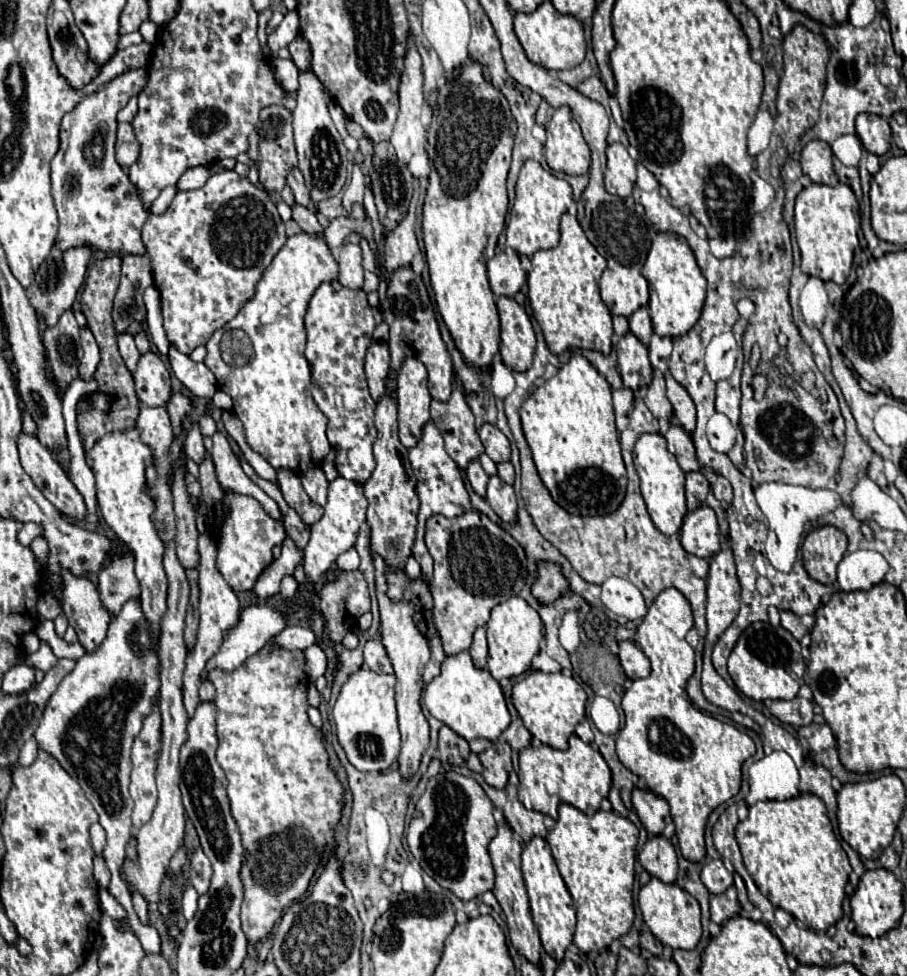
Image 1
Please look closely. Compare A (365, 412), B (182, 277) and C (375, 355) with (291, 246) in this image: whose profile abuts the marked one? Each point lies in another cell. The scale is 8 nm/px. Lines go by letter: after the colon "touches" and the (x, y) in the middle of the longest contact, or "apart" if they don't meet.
A: touches (309, 364)
B: touches (252, 295)
C: apart

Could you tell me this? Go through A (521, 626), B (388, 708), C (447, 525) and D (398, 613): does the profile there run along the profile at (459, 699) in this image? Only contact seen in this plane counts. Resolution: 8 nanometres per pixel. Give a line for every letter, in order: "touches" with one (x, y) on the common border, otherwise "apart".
A: touches (492, 675)
B: apart
C: touches (457, 652)
D: touches (422, 692)

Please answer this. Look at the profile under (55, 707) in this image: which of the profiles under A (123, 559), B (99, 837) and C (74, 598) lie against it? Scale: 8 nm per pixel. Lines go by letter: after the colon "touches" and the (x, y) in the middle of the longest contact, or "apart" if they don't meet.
A: touches (124, 605)
B: touches (105, 833)
C: touches (103, 638)

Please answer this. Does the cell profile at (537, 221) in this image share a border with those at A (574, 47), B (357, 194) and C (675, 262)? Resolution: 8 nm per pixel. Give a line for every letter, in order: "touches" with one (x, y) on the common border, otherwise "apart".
A: apart
B: apart
C: apart

